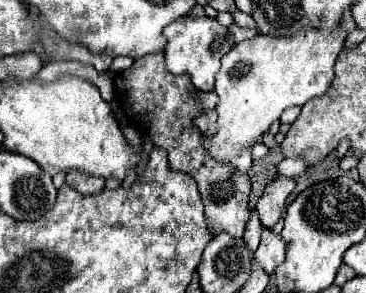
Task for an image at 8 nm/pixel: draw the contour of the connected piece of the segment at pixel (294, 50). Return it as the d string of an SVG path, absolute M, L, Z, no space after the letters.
M339 24L329 32L325 28L305 28L293 36L279 36L279 38L257 34L251 40L235 44L231 52L223 56L221 70L217 72L215 80L215 92L219 96L217 102L219 120L217 120L217 134L213 138L205 138L209 140L207 142L209 154L221 162L229 162L247 144L255 142L263 132L267 132L269 126L281 118L285 108L303 106L307 100L323 96L333 82L333 66L343 44L345 44L345 32Z

